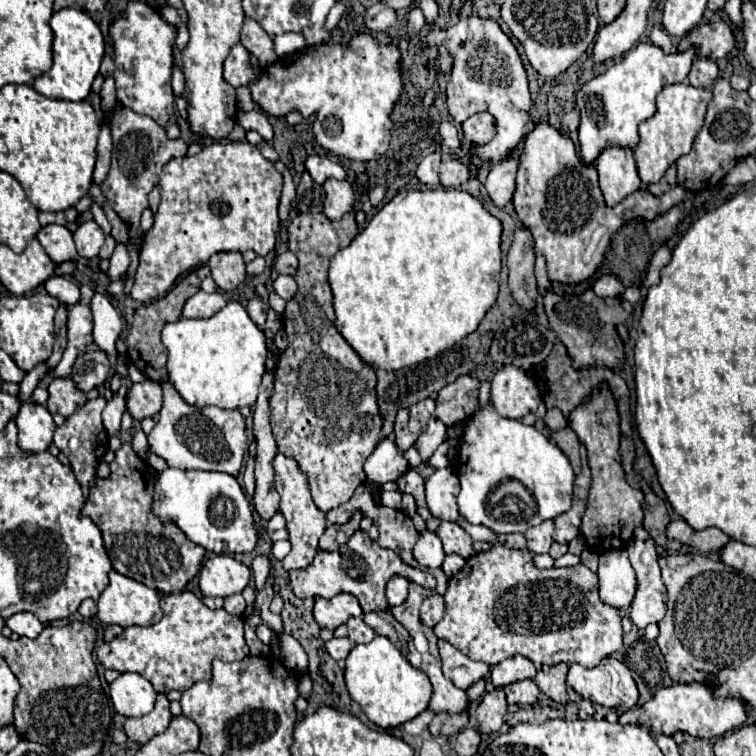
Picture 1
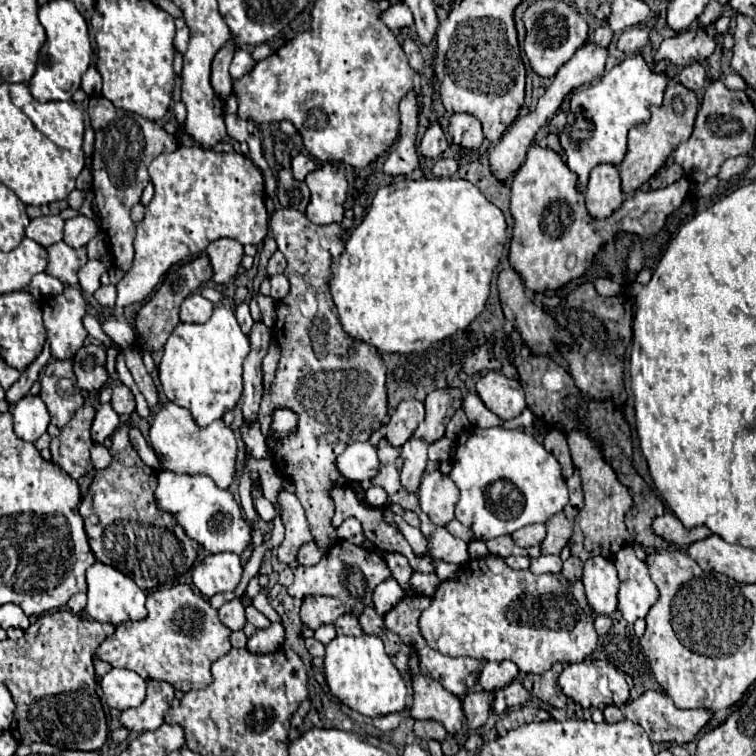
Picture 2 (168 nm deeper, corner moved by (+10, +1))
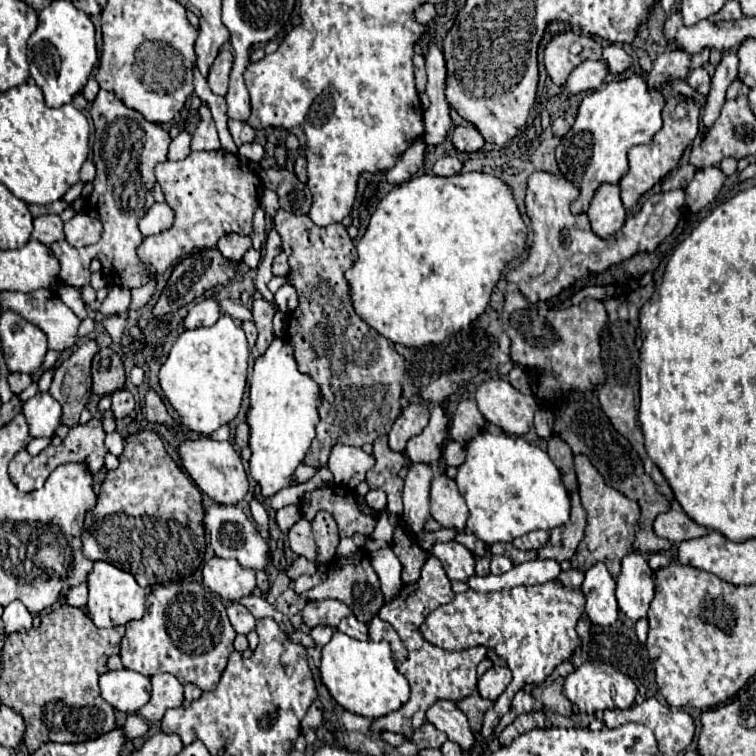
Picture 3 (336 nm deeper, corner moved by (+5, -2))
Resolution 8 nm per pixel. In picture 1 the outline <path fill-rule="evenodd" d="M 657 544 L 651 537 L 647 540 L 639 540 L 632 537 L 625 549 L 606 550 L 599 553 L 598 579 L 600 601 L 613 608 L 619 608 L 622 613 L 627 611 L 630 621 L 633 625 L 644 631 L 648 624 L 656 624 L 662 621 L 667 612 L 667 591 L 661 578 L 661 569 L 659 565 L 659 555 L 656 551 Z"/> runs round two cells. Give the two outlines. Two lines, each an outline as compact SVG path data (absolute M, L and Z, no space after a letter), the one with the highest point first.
M632 537L625 547L628 552L630 563L636 572L637 589L632 604L627 611L630 621L633 625L644 631L648 624L656 624L662 621L667 612L667 591L661 578L661 569L659 565L659 555L656 551L657 544L651 537L647 540L639 540Z
M612 548L612 550L599 553L597 569L600 601L613 608L619 608L622 613L628 611L637 589L636 572L630 563L628 552L625 549Z

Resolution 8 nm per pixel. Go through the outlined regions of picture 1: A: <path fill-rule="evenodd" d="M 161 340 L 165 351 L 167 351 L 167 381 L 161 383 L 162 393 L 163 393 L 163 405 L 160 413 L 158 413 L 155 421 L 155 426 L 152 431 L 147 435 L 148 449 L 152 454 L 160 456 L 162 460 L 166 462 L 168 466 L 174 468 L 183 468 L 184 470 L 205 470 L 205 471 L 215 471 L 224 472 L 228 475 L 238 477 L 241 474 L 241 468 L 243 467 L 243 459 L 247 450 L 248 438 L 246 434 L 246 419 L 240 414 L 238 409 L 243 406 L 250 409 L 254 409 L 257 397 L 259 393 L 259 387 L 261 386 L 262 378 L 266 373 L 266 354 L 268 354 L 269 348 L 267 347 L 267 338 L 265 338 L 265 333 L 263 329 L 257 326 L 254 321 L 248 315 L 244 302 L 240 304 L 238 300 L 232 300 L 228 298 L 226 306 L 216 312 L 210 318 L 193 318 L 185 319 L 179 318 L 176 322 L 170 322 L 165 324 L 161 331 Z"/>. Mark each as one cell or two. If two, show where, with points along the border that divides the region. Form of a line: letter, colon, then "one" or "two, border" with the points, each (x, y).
A: two, border (167, 381), (190, 405), (198, 407), (216, 405), (237, 409)

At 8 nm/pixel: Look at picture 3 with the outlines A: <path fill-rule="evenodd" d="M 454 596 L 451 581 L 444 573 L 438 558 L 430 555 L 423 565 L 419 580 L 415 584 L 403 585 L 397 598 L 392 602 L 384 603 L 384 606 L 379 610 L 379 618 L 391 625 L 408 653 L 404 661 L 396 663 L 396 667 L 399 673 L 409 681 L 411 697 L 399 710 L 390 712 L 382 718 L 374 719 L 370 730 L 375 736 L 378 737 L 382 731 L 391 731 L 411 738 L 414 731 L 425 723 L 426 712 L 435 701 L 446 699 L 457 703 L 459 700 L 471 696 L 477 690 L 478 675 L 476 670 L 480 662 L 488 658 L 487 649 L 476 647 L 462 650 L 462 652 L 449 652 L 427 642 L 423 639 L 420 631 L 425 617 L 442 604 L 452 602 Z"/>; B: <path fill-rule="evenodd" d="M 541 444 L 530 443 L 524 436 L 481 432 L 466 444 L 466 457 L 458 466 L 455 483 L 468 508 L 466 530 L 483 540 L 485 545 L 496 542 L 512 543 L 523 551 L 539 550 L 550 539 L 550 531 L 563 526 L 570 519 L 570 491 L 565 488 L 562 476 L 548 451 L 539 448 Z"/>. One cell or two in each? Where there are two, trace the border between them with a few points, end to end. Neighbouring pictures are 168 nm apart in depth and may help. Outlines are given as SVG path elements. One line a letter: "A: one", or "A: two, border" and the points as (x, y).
A: one
B: two, border (549, 531), (547, 529), (534, 529), (517, 536), (512, 542)

